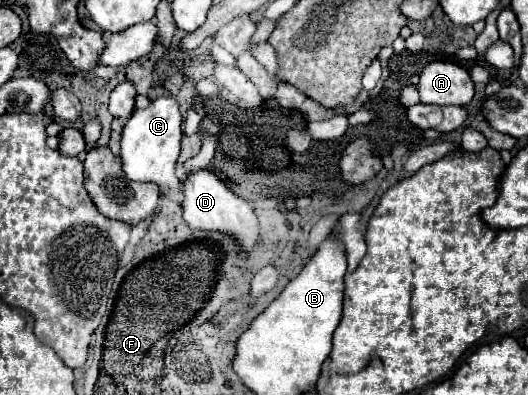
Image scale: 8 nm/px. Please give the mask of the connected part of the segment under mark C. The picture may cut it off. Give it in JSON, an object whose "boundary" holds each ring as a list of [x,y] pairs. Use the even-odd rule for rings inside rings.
{"boundary":[[[161,96],[153,100],[147,108],[135,110],[121,132],[121,166],[129,180],[133,182],[155,182],[161,188],[179,190],[181,182],[175,176],[175,162],[179,156],[181,132],[181,112],[179,104],[171,96]]]}

